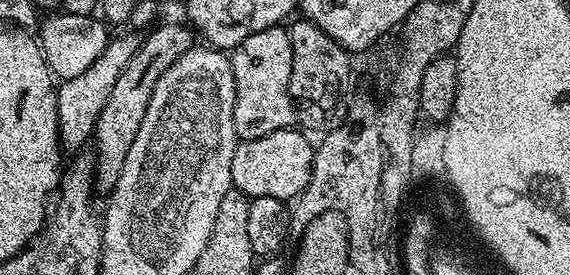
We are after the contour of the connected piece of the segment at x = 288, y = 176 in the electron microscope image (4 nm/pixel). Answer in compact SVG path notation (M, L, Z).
M299 128L274 131L270 135L262 135L258 139L240 141L234 151L234 159L230 163L232 188L245 193L249 199L253 197L273 197L279 201L291 202L291 197L299 198L308 187L312 177L313 142L303 137Z

